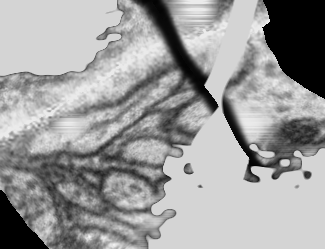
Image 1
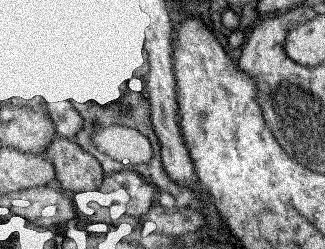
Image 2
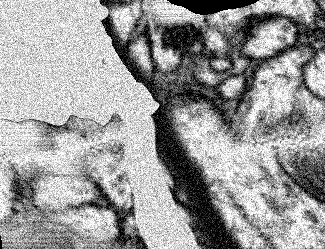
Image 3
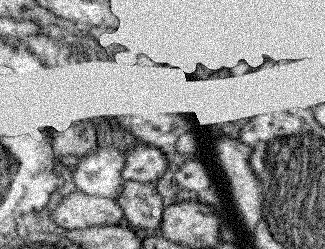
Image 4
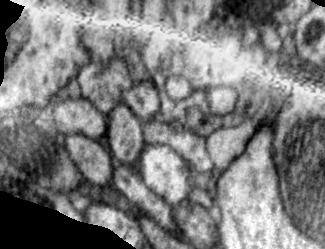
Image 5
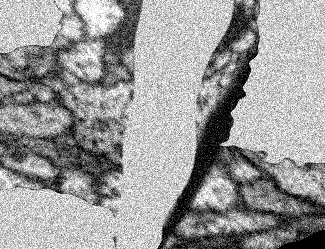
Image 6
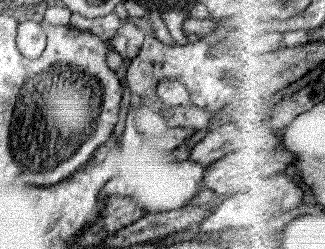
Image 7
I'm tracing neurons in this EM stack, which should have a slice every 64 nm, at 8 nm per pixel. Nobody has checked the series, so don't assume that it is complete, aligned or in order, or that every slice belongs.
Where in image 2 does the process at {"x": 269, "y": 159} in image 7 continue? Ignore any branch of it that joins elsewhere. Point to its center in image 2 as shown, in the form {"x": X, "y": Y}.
{"x": 29, "y": 131}

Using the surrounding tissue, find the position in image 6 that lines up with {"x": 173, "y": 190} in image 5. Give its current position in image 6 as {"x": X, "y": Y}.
{"x": 211, "y": 193}

